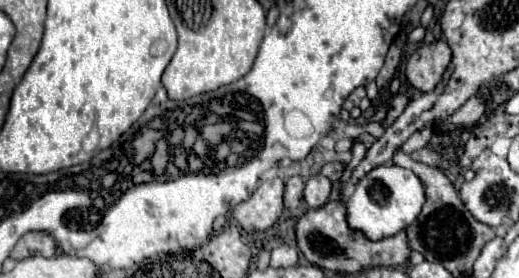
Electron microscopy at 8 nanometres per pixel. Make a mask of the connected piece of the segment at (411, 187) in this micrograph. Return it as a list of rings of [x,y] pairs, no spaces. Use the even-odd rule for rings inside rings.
[[[377,166],[357,182],[353,196],[347,202],[347,222],[353,230],[361,230],[371,240],[381,240],[407,228],[419,216],[423,202],[423,184],[411,170],[399,166]]]

